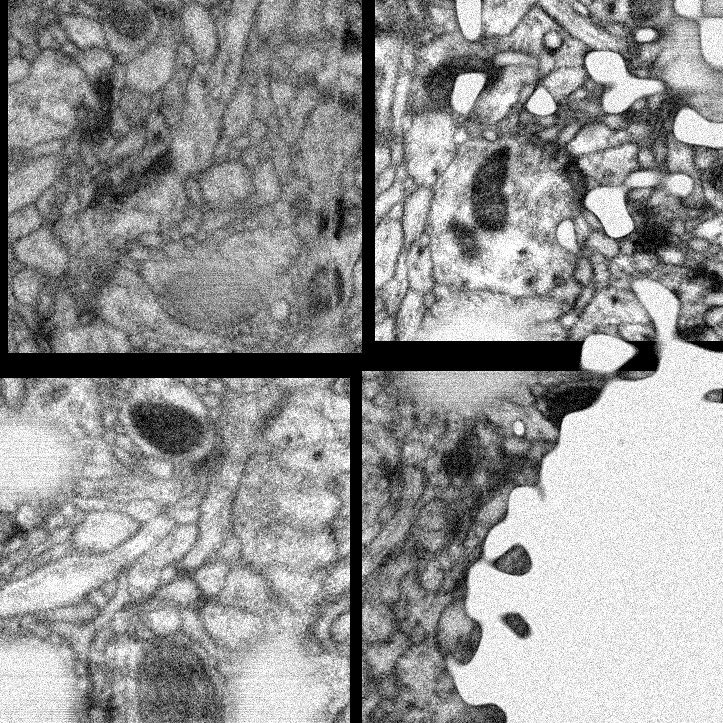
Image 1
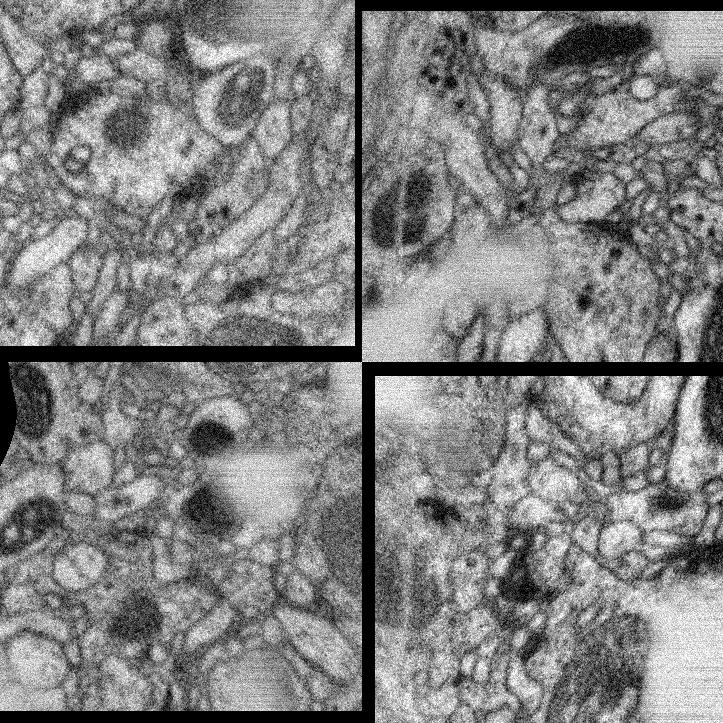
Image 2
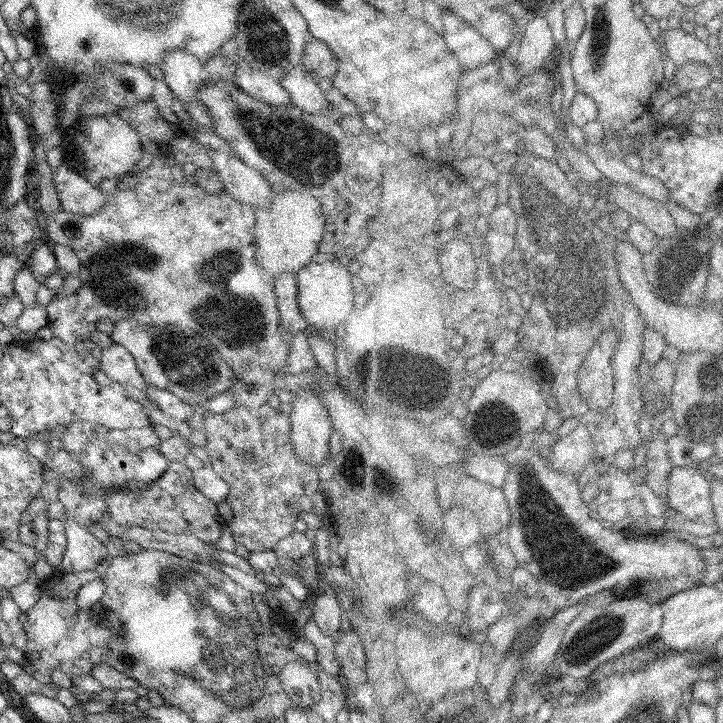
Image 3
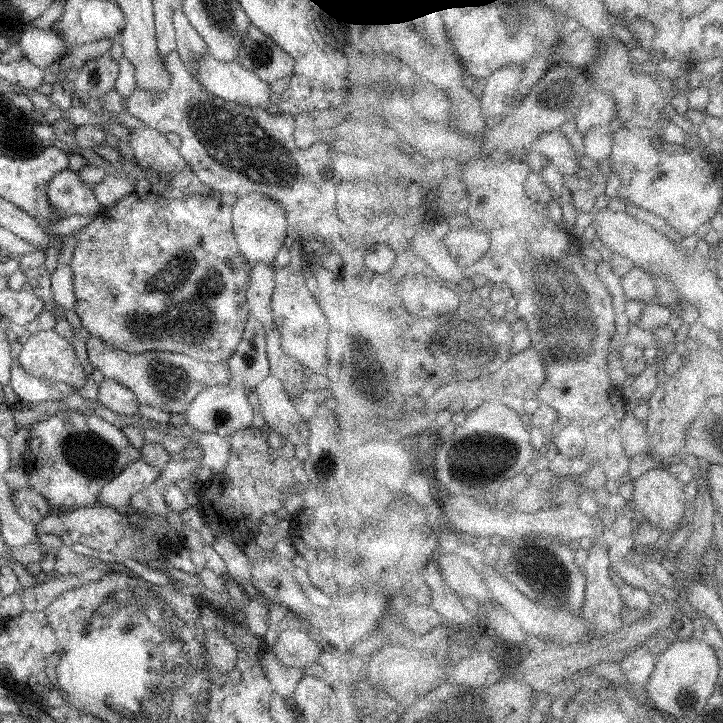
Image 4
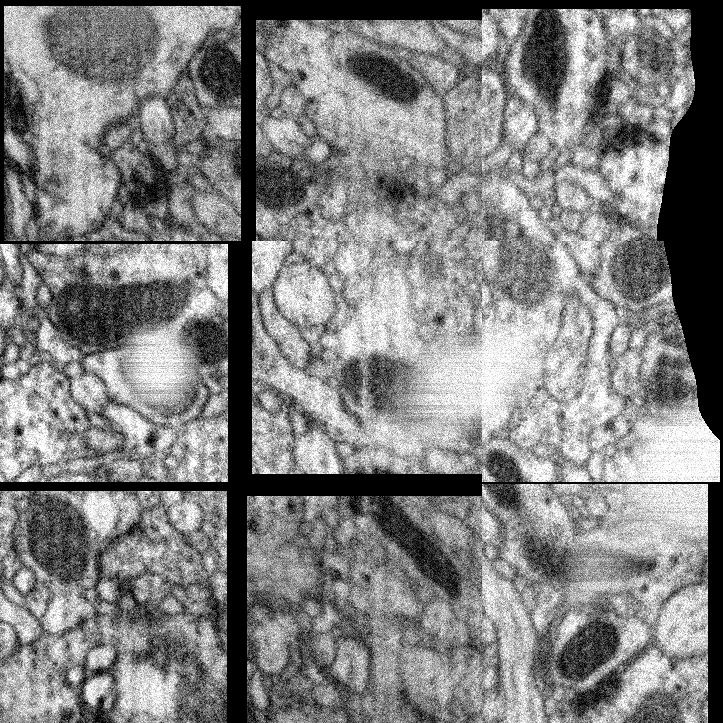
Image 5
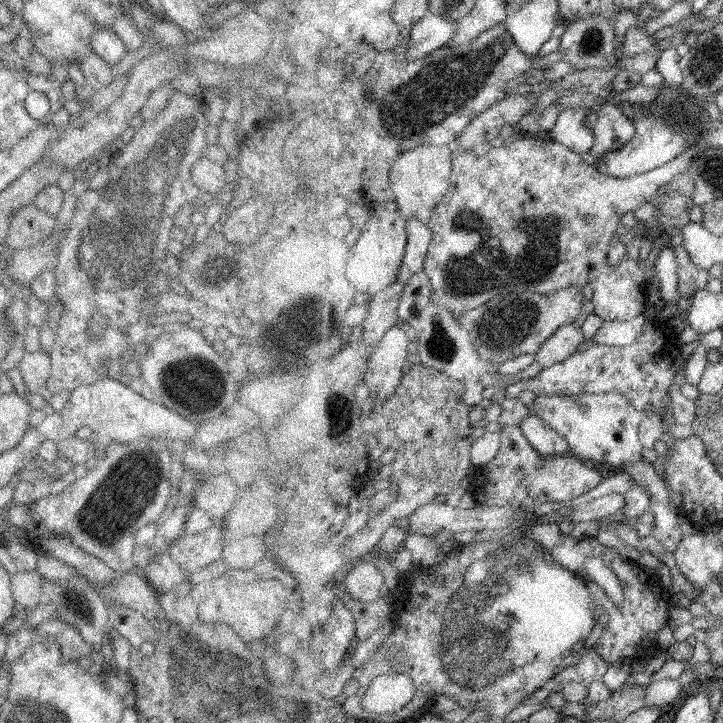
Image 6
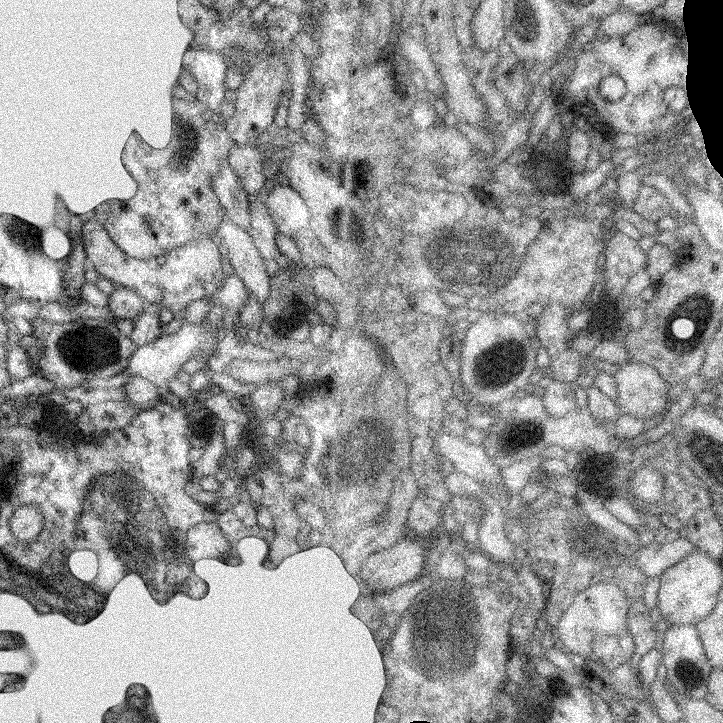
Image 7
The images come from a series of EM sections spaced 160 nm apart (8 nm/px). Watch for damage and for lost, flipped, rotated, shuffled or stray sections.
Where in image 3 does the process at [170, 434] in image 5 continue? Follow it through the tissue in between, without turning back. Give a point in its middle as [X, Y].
[170, 406]

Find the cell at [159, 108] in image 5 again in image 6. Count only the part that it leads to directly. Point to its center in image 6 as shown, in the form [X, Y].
[533, 27]

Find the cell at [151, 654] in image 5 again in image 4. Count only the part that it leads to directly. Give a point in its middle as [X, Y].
[110, 636]

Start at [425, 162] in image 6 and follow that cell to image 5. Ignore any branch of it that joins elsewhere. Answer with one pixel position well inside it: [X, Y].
[256, 251]

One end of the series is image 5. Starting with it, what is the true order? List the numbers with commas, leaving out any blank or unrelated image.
5, 3, 6, 4, 1, 7, 2

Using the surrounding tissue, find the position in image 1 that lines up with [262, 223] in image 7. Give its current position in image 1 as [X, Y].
[404, 256]

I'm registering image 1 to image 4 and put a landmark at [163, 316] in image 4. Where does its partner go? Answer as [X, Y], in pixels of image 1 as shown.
[497, 258]

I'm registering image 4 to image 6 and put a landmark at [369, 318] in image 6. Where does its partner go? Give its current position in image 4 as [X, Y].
[302, 384]

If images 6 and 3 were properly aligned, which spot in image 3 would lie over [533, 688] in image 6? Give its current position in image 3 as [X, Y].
[167, 697]

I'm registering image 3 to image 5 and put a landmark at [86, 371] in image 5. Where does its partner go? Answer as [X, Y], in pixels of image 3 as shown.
[114, 342]

